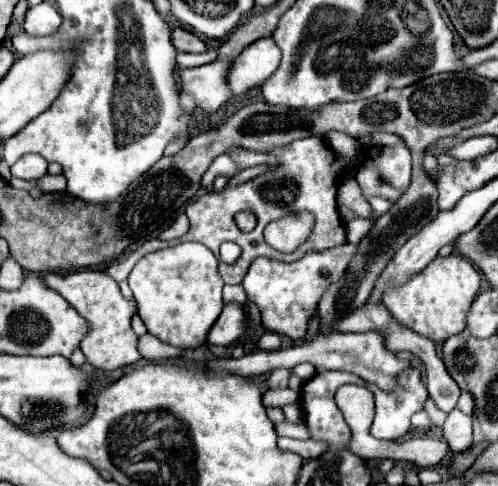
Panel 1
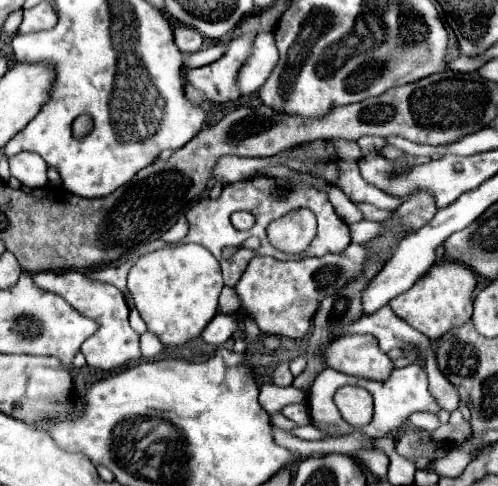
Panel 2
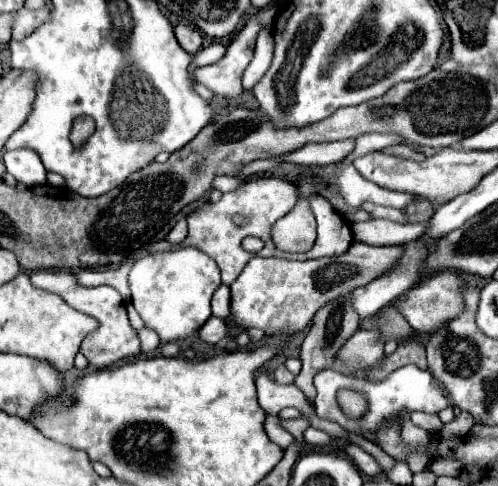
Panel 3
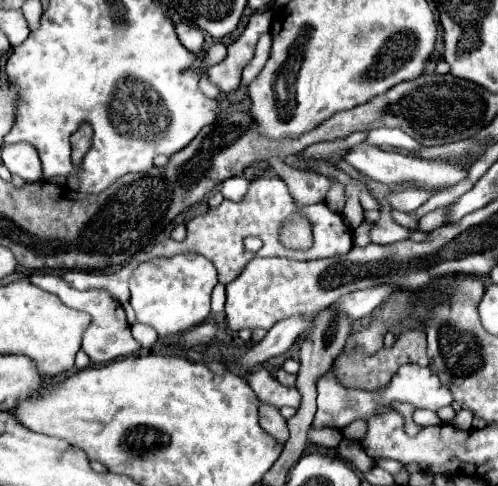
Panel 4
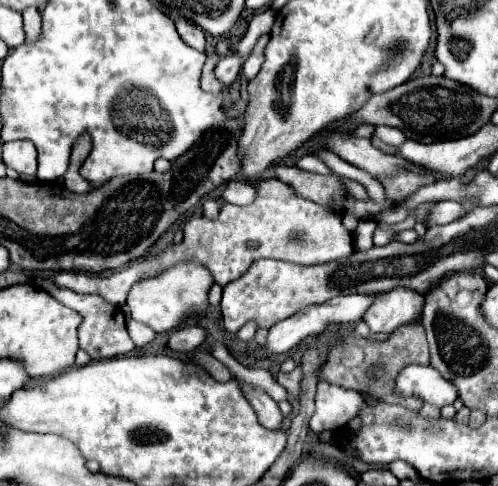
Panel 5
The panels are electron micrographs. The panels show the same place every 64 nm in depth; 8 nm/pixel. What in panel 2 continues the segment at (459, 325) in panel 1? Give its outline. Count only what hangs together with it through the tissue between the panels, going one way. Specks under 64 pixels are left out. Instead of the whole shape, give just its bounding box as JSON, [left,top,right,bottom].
[388,260,476,340]

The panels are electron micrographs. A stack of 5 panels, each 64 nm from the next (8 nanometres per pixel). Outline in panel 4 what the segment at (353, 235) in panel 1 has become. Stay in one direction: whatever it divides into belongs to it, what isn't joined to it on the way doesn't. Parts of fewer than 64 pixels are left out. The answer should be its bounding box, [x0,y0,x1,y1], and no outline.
[370,208,444,244]

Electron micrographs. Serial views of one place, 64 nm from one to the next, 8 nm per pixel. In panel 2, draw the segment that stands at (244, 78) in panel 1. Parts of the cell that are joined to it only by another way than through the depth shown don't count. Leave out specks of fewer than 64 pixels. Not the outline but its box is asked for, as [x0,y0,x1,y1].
[237,32,278,95]

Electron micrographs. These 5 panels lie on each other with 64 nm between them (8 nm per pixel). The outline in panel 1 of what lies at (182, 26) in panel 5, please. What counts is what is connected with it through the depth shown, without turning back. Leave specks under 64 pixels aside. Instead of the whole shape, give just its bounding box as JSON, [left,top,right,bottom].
[172,28,206,52]

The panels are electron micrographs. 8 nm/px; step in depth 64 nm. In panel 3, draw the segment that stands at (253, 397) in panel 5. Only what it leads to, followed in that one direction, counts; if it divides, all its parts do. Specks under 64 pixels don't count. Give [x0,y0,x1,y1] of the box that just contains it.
[264,416,294,448]

